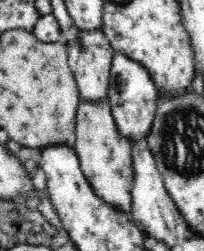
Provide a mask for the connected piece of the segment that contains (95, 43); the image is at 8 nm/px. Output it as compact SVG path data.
M82 31L79 43L69 45L68 62L76 77L81 103L99 105L106 100L113 51L102 31Z

